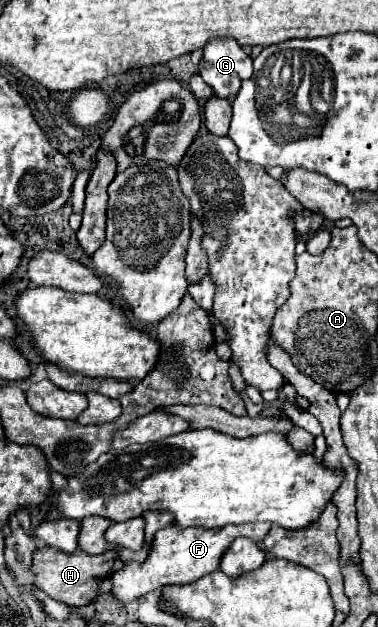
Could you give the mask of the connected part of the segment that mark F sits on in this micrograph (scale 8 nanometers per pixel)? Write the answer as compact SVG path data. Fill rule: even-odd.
M241 524L241 526L228 525L223 528L199 528L199 526L167 526L155 534L155 544L149 548L145 562L127 562L123 570L117 570L109 582L111 592L121 602L131 602L147 592L155 590L161 592L169 584L189 584L193 580L199 580L201 576L207 576L215 572L221 564L221 556L239 536L249 536L253 540L263 538L269 532L271 524Z

